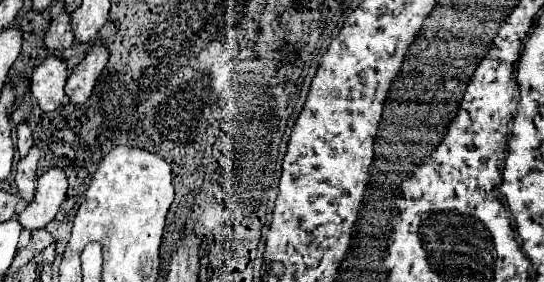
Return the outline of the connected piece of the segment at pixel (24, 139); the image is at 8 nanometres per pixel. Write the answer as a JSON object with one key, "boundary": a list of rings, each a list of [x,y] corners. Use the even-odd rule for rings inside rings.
{"boundary":[[[23,122],[19,128],[17,128],[17,146],[19,146],[19,156],[23,158],[31,146],[33,146],[33,136],[31,136],[31,130],[29,126]]]}

